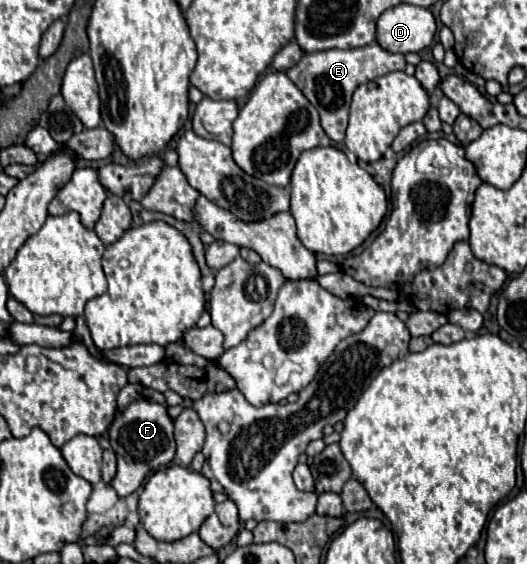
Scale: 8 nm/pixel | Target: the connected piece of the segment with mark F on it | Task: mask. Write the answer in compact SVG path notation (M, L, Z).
M137 399L129 403L127 409L115 417L115 421L109 427L109 441L117 455L117 475L111 485L119 497L131 495L135 489L139 489L139 485L153 469L171 463L175 457L173 419L169 417L165 405L147 399Z

